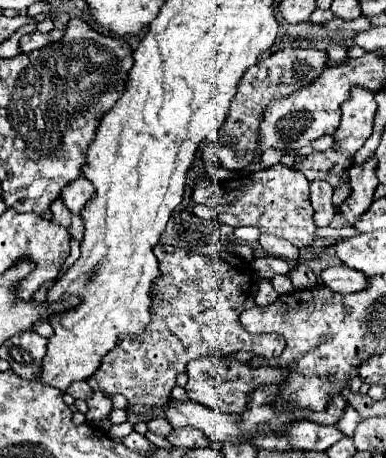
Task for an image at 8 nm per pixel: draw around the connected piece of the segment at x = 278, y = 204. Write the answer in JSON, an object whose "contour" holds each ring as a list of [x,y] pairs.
{"contour":[[[275,164],[263,172],[231,178],[213,180],[207,174],[197,176],[193,202],[213,208],[219,222],[233,228],[255,226],[261,232],[275,234],[289,240],[295,248],[307,248],[317,240],[317,226],[313,220],[313,206],[309,200],[309,182],[299,174],[299,170]]]}

